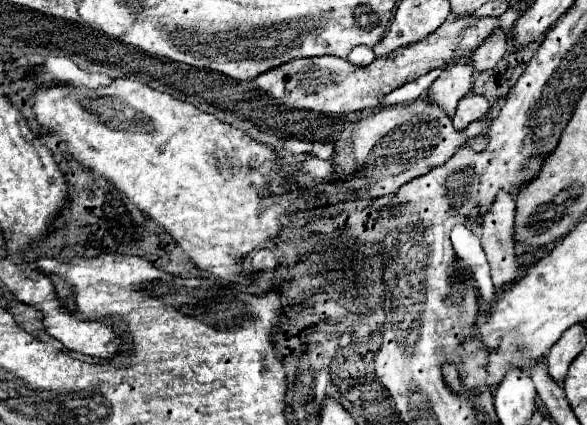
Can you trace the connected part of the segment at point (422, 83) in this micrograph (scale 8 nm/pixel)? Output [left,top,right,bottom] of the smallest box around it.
[379,68,443,108]

